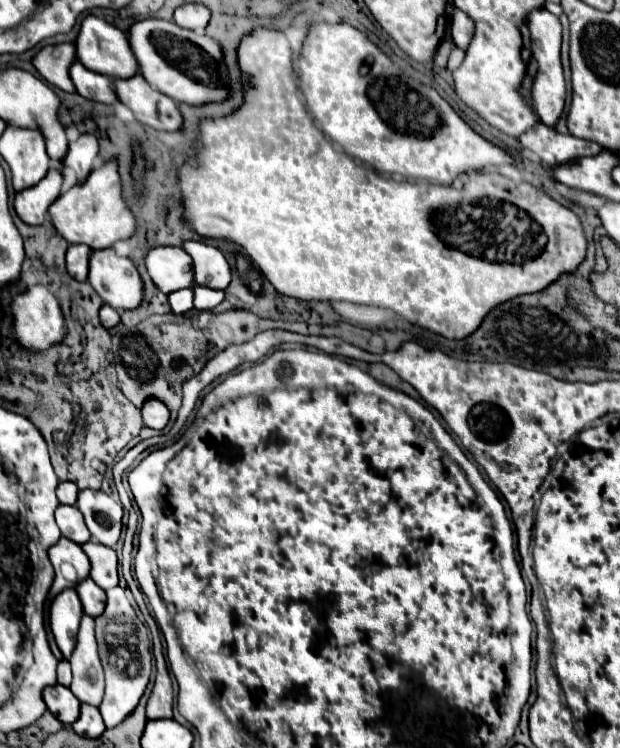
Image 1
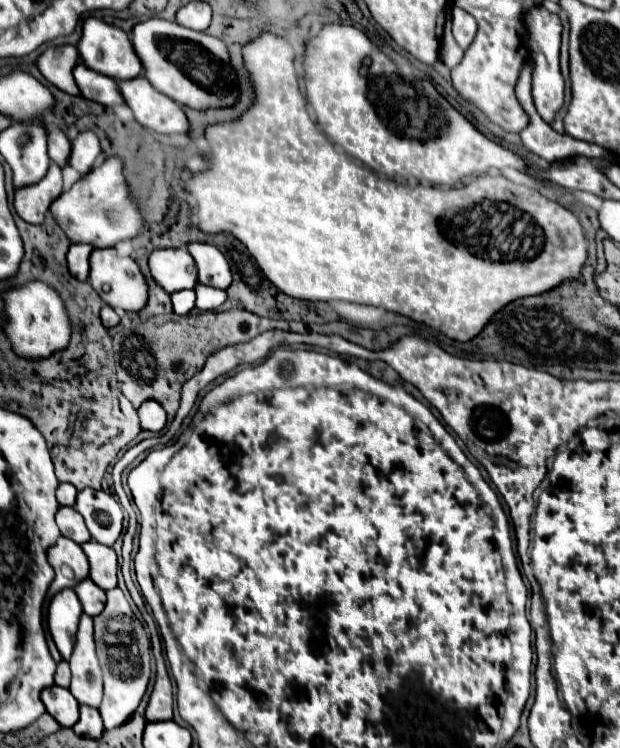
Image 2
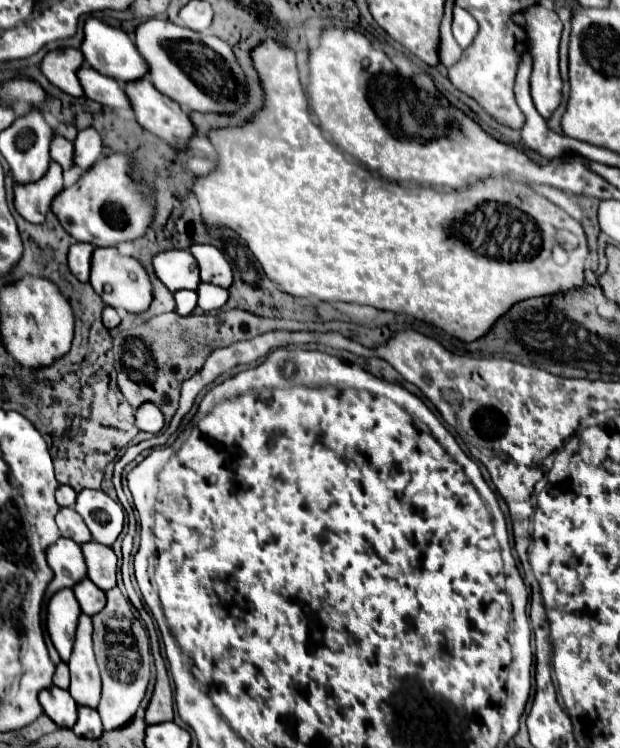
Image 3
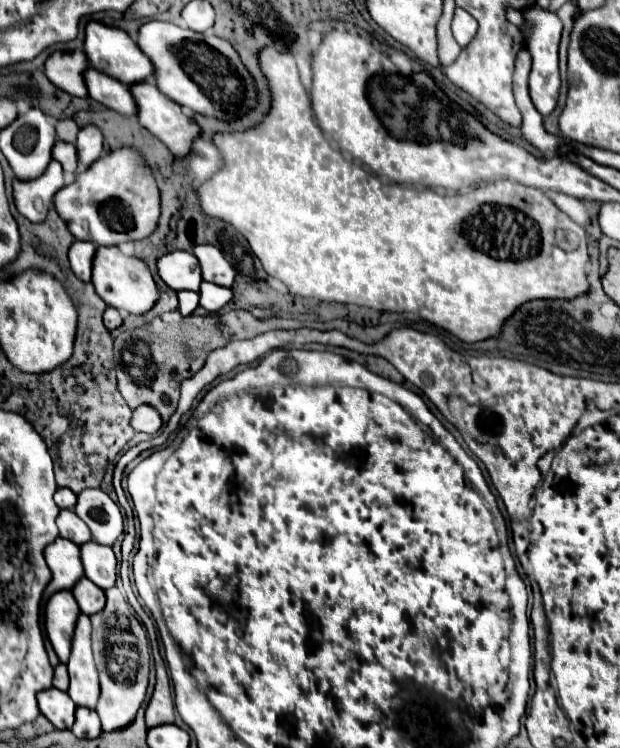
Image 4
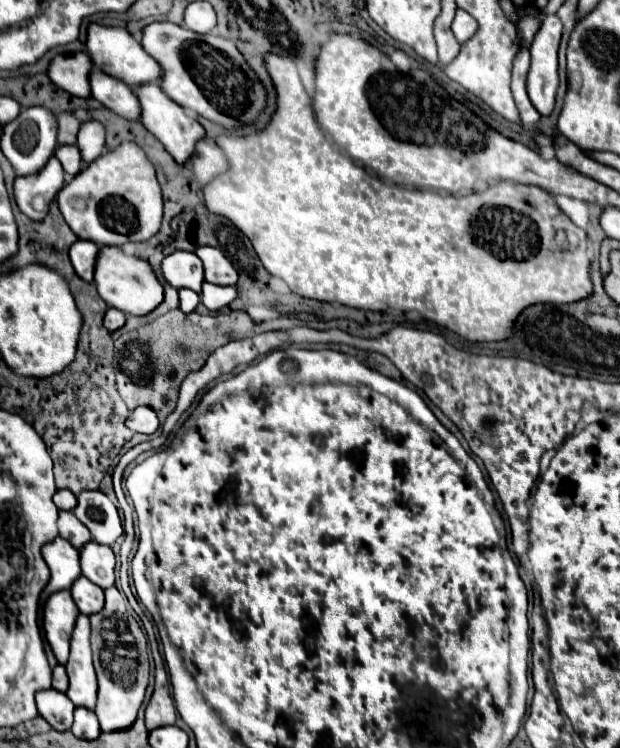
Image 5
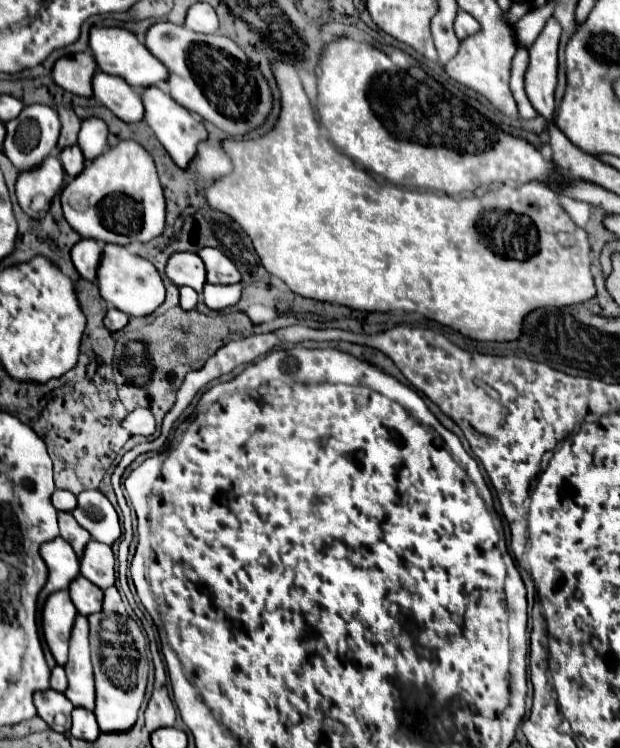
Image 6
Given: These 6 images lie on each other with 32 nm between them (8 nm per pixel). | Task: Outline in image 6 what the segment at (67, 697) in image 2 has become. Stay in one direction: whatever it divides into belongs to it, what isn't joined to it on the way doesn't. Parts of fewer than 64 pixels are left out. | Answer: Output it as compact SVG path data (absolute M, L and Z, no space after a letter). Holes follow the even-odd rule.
M46 690L46 692L36 692L34 694L34 704L38 710L38 716L48 722L48 726L56 732L68 732L72 724L72 702L56 692L56 690Z

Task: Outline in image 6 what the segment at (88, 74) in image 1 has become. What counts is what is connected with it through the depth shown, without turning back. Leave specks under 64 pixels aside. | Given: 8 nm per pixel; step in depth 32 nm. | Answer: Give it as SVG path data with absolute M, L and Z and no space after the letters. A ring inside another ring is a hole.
M96 70L96 76L92 78L92 88L94 88L94 98L100 100L108 110L112 110L124 122L142 120L144 106L140 94L132 90L128 84L124 84L122 78Z

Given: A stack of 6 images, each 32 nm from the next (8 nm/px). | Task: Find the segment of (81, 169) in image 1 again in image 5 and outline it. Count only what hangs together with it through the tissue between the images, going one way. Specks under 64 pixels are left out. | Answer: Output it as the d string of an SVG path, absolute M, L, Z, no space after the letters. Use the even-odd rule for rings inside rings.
M86 122L82 124L78 132L78 142L82 164L90 164L104 152L104 126L98 122Z

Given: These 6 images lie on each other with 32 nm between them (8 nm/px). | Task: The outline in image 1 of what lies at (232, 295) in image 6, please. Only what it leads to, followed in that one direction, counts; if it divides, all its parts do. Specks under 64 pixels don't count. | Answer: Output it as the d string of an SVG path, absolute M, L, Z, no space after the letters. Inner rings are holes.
M194 286L194 308L196 310L212 310L224 300L222 290L212 290L206 286Z

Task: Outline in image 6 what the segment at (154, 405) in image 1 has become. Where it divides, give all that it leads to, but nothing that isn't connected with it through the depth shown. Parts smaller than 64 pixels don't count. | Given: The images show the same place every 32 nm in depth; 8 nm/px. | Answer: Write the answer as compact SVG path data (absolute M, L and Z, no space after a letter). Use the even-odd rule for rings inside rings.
M136 408L126 416L122 426L132 434L150 436L156 432L156 418L152 416L152 412L148 412L148 408Z

